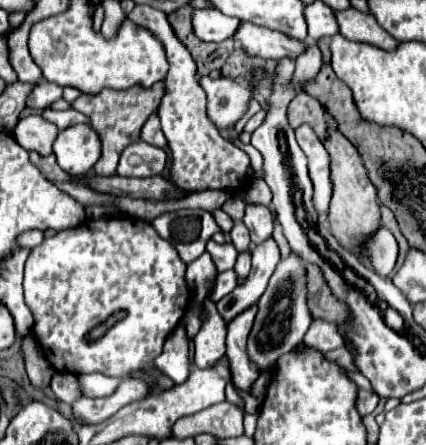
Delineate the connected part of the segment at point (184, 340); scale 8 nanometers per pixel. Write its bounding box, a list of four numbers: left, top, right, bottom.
[154,327,190,383]

